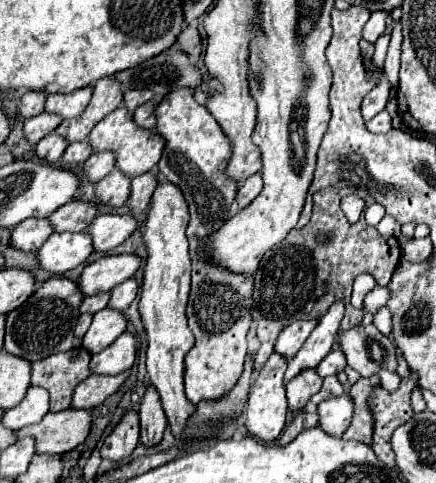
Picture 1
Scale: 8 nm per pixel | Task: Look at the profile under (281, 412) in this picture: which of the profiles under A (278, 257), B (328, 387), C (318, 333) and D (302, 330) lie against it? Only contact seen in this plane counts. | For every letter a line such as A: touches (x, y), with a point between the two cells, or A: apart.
A: touches (264, 363)
B: apart
C: touches (285, 371)
D: touches (281, 354)

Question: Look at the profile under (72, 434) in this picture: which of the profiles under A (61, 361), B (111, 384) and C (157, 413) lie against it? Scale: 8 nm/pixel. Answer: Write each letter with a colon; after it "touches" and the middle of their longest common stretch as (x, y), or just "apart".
A: touches (59, 410)
B: touches (79, 409)
C: apart

